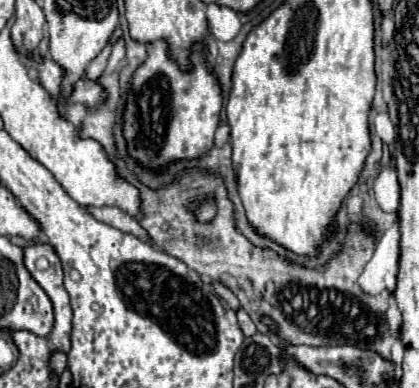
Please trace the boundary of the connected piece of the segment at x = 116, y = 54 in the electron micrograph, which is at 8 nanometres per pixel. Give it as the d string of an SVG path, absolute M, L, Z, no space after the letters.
M121 37L112 47L108 64L103 72L104 75L110 75L115 72L119 62L125 57L125 42Z

